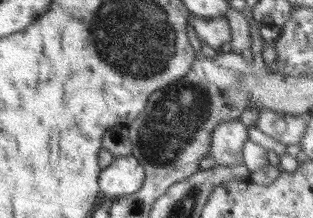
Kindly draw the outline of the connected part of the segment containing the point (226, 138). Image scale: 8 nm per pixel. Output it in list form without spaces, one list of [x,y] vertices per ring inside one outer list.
[[[231,120],[231,122],[221,122],[211,135],[212,141],[207,156],[213,160],[216,165],[235,166],[243,162],[243,150],[245,142],[249,141],[248,128],[239,120]]]

